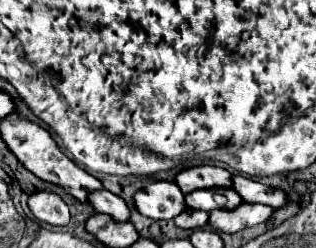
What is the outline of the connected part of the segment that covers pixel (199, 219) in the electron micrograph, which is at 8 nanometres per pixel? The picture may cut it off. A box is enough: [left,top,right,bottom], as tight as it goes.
[173,208,209,228]

